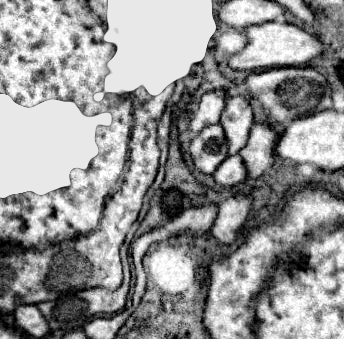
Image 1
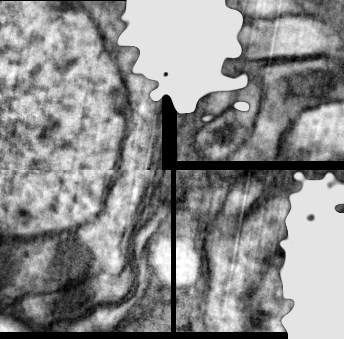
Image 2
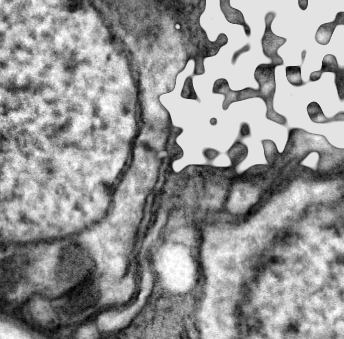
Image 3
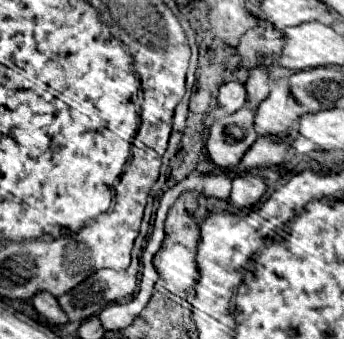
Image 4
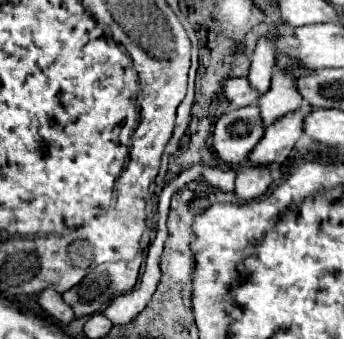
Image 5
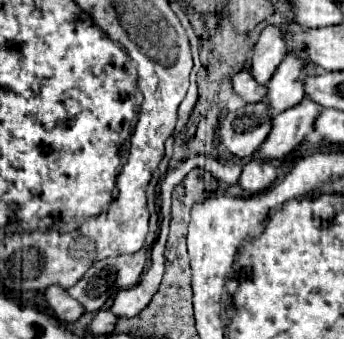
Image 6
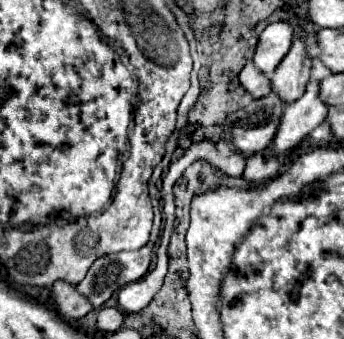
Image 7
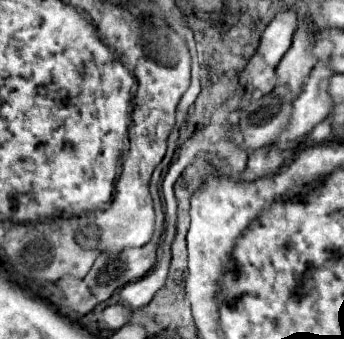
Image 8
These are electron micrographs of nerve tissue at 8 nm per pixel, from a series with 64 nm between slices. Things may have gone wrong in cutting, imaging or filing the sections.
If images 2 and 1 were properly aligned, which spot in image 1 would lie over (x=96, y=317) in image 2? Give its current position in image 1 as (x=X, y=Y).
(x=97, y=324)

